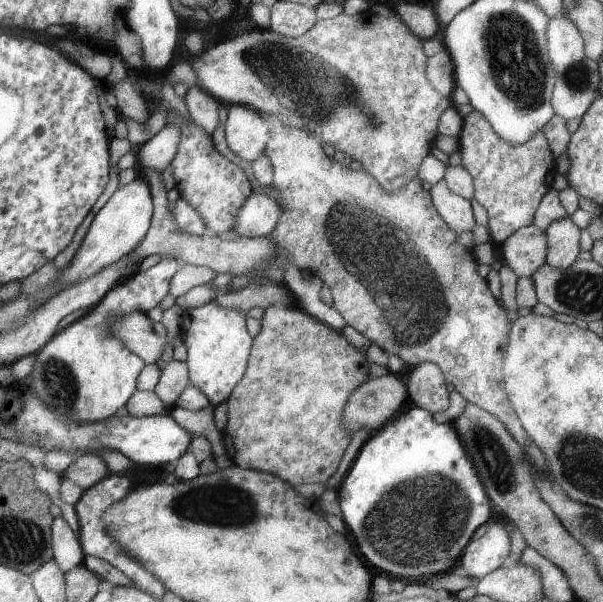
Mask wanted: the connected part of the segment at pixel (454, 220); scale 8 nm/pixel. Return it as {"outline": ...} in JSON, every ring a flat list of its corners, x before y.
{"outline":[[444,178,437,184,429,186,428,189,432,194,436,209,457,235,465,230,473,230,477,222,469,199,453,194]]}

